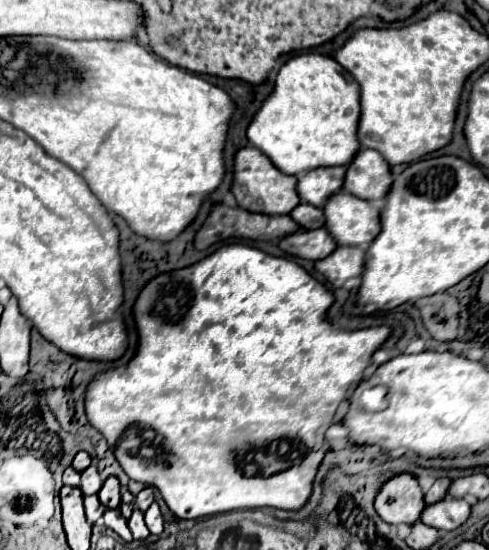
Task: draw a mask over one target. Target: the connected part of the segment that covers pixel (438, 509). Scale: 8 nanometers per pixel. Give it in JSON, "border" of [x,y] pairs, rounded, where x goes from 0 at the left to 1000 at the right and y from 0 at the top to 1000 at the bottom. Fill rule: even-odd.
{"border":[[[910,904],[906,911],[898,911],[890,918],[873,918],[869,929],[861,933],[861,947],[890,962],[926,965],[939,955],[947,955],[959,944],[959,936],[963,936],[959,911]]]}

